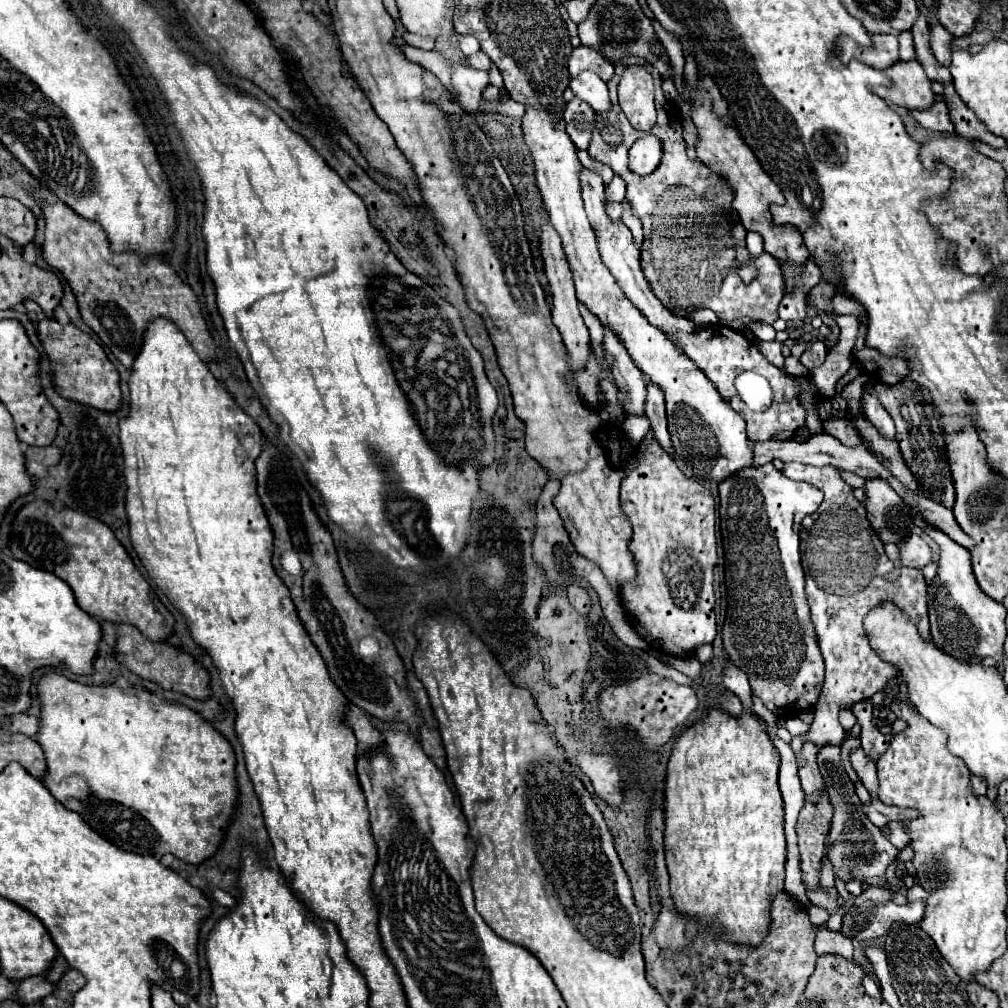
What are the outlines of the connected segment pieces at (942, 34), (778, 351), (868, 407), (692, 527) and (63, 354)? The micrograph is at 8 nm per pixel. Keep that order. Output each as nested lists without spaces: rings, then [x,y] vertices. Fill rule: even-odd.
[[[933,17],[931,23],[931,47],[933,47],[933,53],[937,57],[937,61],[941,65],[949,65],[949,59],[951,59],[951,51],[953,51],[953,35],[941,27],[941,23]]]
[[[777,332],[774,340],[759,344],[759,350],[763,356],[781,370],[784,370],[785,357],[780,346],[784,345],[786,339],[787,332]]]
[[[863,395],[863,407],[865,407],[865,417],[867,421],[879,431],[881,437],[895,441],[895,423],[891,415],[885,411],[885,407],[873,397],[873,395]]]
[[[651,439],[649,441],[649,447],[645,451],[645,457],[639,459],[639,465],[635,471],[631,471],[627,477],[623,477],[623,483],[621,483],[621,509],[625,513],[625,517],[629,519],[631,527],[633,527],[633,537],[631,537],[631,543],[629,543],[629,549],[635,557],[635,567],[637,567],[637,577],[635,577],[635,583],[629,583],[623,587],[621,591],[621,603],[623,603],[623,609],[627,613],[627,619],[629,623],[636,627],[641,637],[653,637],[651,639],[651,645],[655,649],[663,649],[663,653],[669,653],[673,657],[691,657],[695,653],[695,649],[703,643],[711,643],[717,635],[717,625],[715,625],[715,593],[713,593],[713,567],[717,563],[717,543],[715,543],[715,501],[713,501],[713,495],[709,489],[705,489],[703,485],[699,485],[697,481],[685,477],[681,473],[681,469],[677,467],[677,463],[661,449],[661,445]]]
[[[41,317],[37,319],[35,327],[39,331],[39,339],[45,347],[45,353],[51,361],[51,379],[55,391],[65,399],[75,399],[77,403],[85,403],[101,411],[117,411],[121,403],[119,373],[107,359],[103,347],[71,323],[61,325],[55,319]]]

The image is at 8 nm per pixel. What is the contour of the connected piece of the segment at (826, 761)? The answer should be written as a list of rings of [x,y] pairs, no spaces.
[[[856,723],[849,731],[846,731],[843,741],[839,745],[827,745],[821,747],[817,755],[817,763],[821,769],[821,775],[827,783],[827,793],[833,805],[833,819],[831,819],[831,831],[829,831],[829,841],[831,847],[827,849],[827,859],[833,865],[833,873],[841,881],[851,881],[857,879],[865,883],[869,877],[883,877],[887,873],[887,867],[897,859],[899,849],[893,847],[893,843],[883,835],[883,831],[869,821],[865,811],[861,809],[861,801],[855,793],[855,785],[847,777],[843,765],[841,765],[841,745],[853,735],[859,737],[861,727]]]

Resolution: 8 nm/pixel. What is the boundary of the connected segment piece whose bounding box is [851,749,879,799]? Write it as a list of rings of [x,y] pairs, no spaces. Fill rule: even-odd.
[[[859,749],[859,751],[851,753],[851,765],[853,765],[853,769],[857,771],[857,775],[859,775],[861,783],[865,785],[865,789],[869,791],[869,795],[879,799],[879,795],[877,795],[877,791],[879,791],[877,771],[875,771],[873,761],[869,761],[869,759],[867,759],[867,755],[863,753],[863,749]]]

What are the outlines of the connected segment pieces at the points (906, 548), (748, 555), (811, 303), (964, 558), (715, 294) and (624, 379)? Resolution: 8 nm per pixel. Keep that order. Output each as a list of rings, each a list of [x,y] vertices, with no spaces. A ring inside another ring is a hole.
[[[911,535],[905,543],[901,543],[899,551],[901,551],[901,565],[905,567],[923,569],[925,565],[933,563],[931,547],[919,535]]]
[[[771,463],[749,467],[719,483],[719,515],[725,549],[725,585],[727,585],[727,619],[723,623],[723,649],[727,659],[749,677],[753,695],[777,717],[793,717],[801,711],[801,691],[807,691],[810,707],[816,704],[824,674],[824,661],[813,631],[811,613],[805,595],[805,573],[799,557],[799,533],[793,523],[817,511],[823,501],[821,489],[783,477]]]
[[[819,283],[807,293],[807,317],[809,319],[813,319],[817,311],[831,311],[827,301],[835,295],[835,289],[837,287],[831,283]]]
[[[919,515],[913,517],[915,523],[925,529],[931,539],[941,547],[941,559],[937,577],[927,587],[927,599],[929,599],[929,619],[931,619],[931,641],[951,655],[953,659],[965,661],[965,657],[991,657],[997,661],[999,667],[1003,667],[1005,661],[1005,607],[1003,603],[997,603],[989,599],[975,583],[973,571],[971,571],[971,555],[965,547],[951,541],[941,531],[935,531],[929,527]]]
[[[656,78],[654,83],[657,123],[647,134],[657,135],[663,141],[663,159],[651,175],[641,177],[627,167],[627,149],[630,149],[636,137],[640,138],[645,133],[637,132],[620,108],[617,94],[619,79],[611,79],[607,83],[613,105],[611,113],[607,120],[600,119],[596,114],[597,125],[591,145],[587,149],[595,161],[607,163],[613,173],[619,175],[627,185],[627,203],[641,217],[643,223],[643,275],[655,295],[661,295],[661,291],[691,291],[691,299],[687,303],[677,307],[667,305],[667,309],[677,317],[689,317],[695,311],[707,307],[719,317],[719,323],[723,327],[733,327],[733,323],[771,325],[779,317],[777,307],[785,293],[781,267],[777,259],[773,259],[773,255],[769,253],[761,253],[759,257],[749,255],[745,247],[747,231],[737,211],[733,211],[731,207],[731,189],[723,183],[721,177],[715,177],[715,173],[701,161],[691,161],[687,157],[681,115],[675,105],[665,99],[661,79]],[[607,124],[621,129],[623,142],[619,145],[603,141],[601,129]],[[743,265],[757,267],[757,277],[749,285],[743,283],[743,279],[739,277],[739,269]]]
[[[603,325],[603,347],[607,355],[613,357],[611,373],[617,389],[623,393],[625,415],[645,415],[647,379],[643,371],[633,363],[633,359],[629,359],[625,345],[621,343],[621,339],[617,339],[617,333],[609,325]]]

